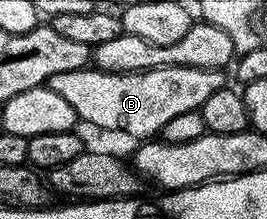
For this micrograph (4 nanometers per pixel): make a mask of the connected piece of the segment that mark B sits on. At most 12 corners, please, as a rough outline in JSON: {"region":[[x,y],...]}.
{"region":[[86,66],[46,85],[81,124],[159,136],[226,86],[224,71]]}

